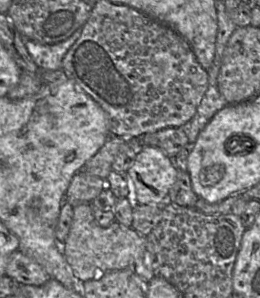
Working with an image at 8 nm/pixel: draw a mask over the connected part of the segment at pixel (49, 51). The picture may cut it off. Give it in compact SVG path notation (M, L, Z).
M82 28L77 29L66 40L55 44L40 44L22 36L27 52L35 64L47 71L59 71L67 51L75 44L82 34Z

